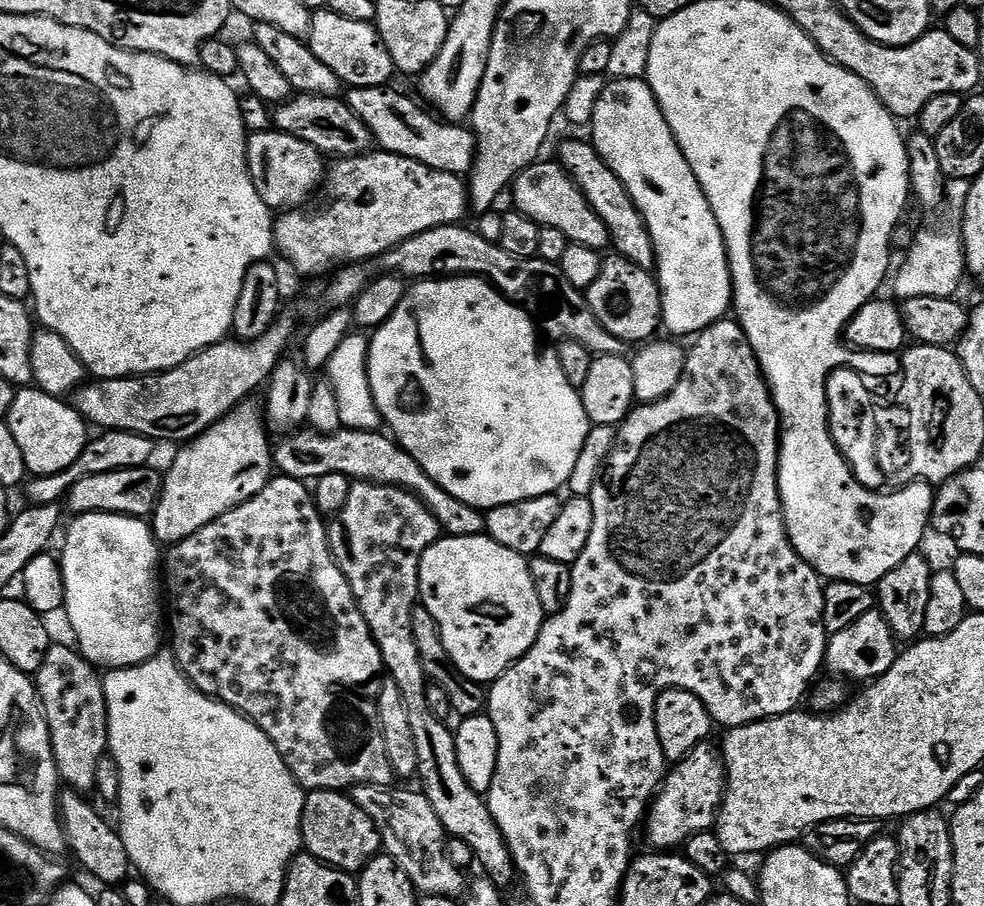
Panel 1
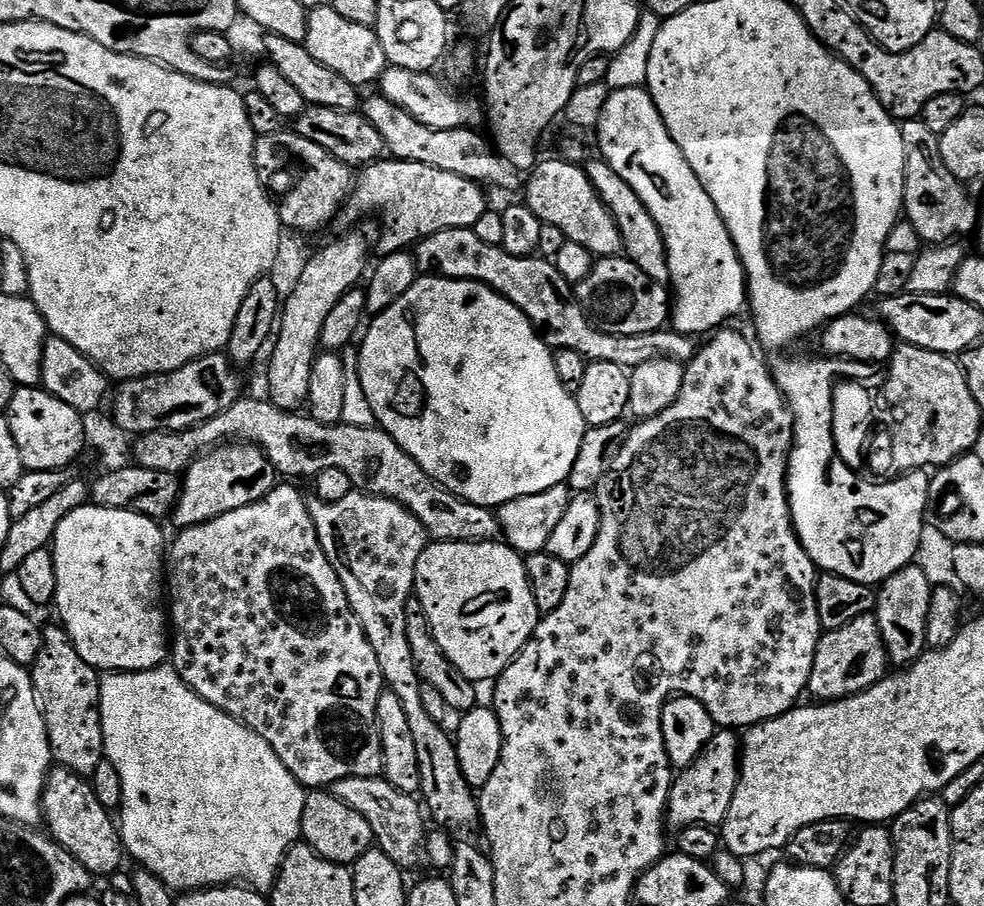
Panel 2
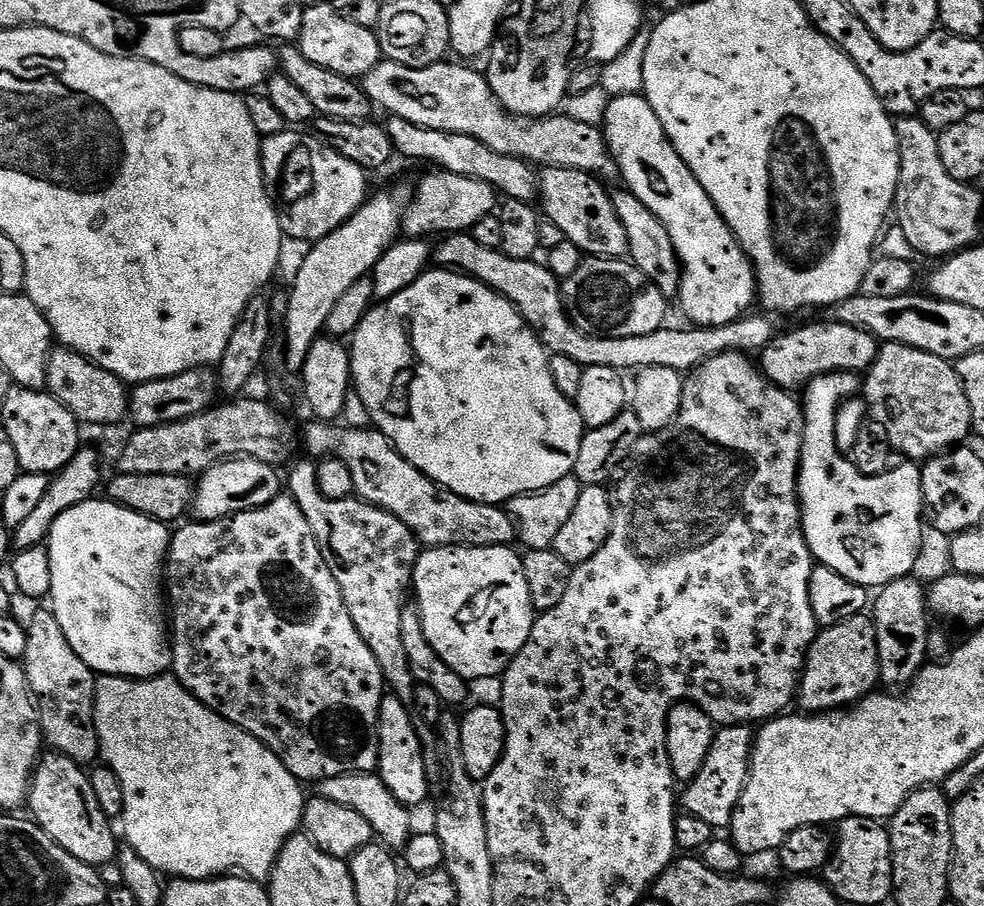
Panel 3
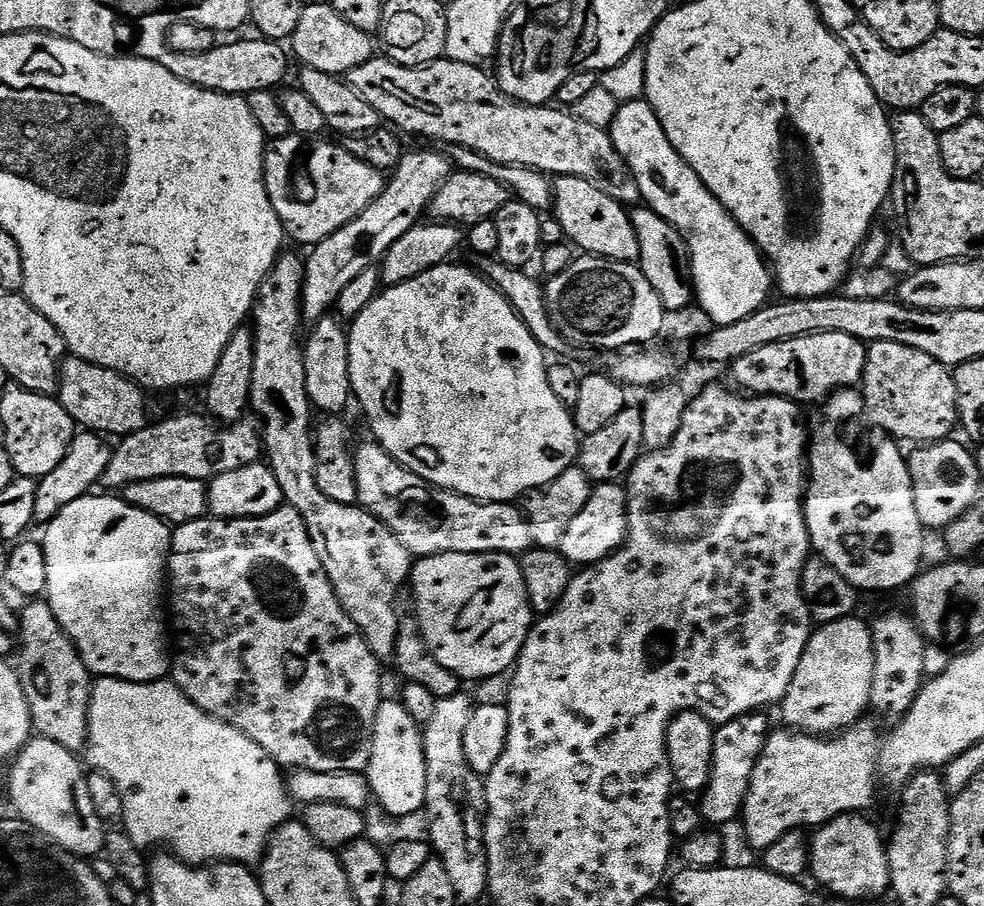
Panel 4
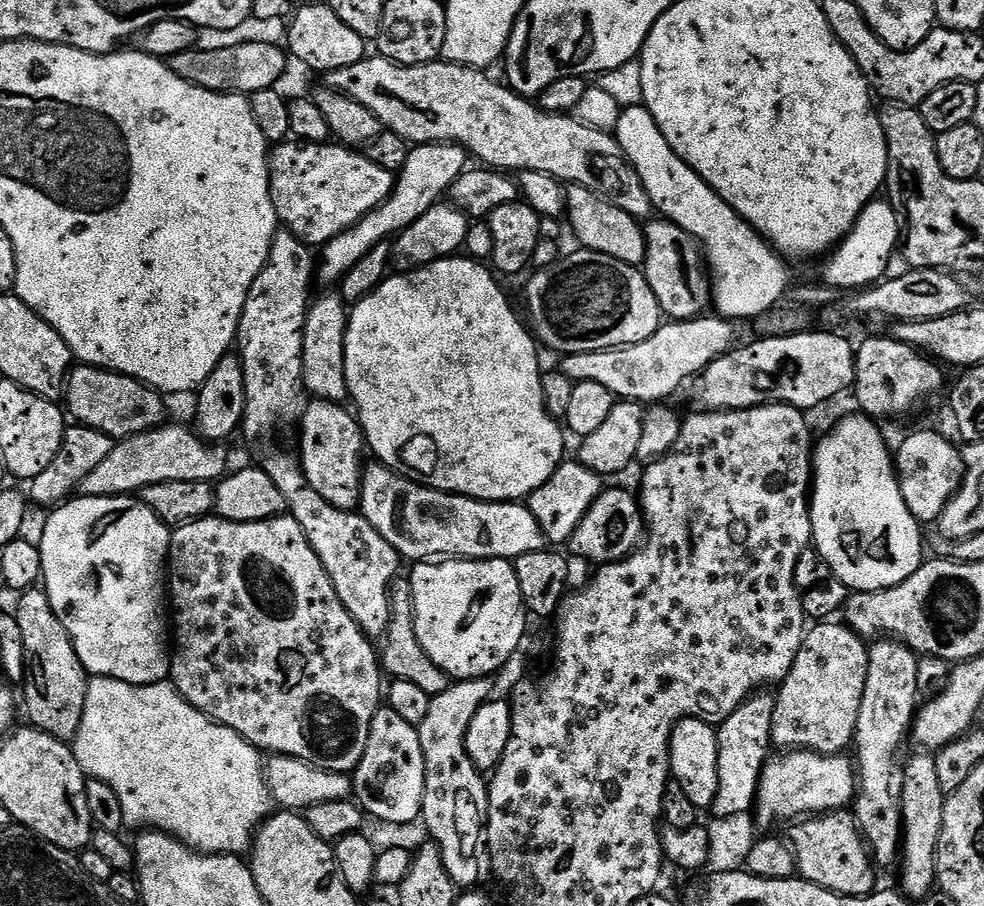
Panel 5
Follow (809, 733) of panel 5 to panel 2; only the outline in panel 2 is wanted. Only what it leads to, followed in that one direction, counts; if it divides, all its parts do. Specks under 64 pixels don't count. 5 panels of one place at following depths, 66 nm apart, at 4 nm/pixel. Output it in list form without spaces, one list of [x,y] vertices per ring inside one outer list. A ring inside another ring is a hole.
[[[875,615],[854,618],[850,626],[842,626],[821,635],[810,674],[807,695],[816,702],[831,702],[844,696],[865,692],[870,686],[889,675],[890,661],[886,642]]]

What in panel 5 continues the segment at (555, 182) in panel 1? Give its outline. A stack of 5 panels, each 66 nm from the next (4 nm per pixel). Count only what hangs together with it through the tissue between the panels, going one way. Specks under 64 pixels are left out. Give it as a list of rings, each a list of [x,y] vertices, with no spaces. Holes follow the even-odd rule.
[[[581,184],[571,185],[566,195],[568,198],[566,220],[572,223],[572,232],[580,239],[581,249],[601,252],[610,258],[618,258],[618,262],[643,265],[646,258],[646,238],[641,221],[637,217],[626,214],[626,210],[614,206],[605,196],[599,196]]]

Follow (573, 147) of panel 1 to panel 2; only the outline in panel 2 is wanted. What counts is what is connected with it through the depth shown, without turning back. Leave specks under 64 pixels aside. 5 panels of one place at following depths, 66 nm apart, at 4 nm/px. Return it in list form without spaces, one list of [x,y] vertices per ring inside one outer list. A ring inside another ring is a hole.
[[[595,159],[587,161],[586,171],[590,182],[595,186],[597,192],[600,193],[602,202],[610,210],[610,214],[622,234],[624,239],[623,251],[650,279],[659,284],[667,285],[671,281],[672,275],[668,265],[668,251],[664,245],[662,234],[658,230],[658,222],[654,222],[650,210],[646,210],[644,200],[638,198],[635,190],[604,159]]]

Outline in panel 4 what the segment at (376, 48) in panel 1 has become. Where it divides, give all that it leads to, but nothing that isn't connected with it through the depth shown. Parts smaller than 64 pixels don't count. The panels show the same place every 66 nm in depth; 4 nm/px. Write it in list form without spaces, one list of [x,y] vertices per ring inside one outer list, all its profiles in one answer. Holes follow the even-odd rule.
[[[331,3],[324,4],[308,4],[302,10],[302,14],[298,18],[298,26],[294,30],[294,34],[290,37],[290,52],[293,57],[296,56],[299,62],[305,68],[313,68],[314,70],[322,70],[322,74],[330,74],[341,78],[347,77],[350,70],[354,70],[358,66],[362,66],[367,60],[373,59],[374,56],[374,40],[371,35],[362,30],[350,26],[350,22],[338,15],[338,10],[332,8]]]

